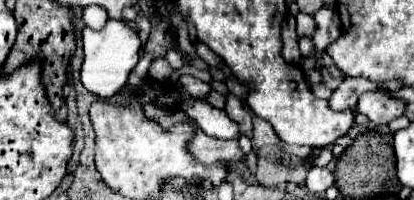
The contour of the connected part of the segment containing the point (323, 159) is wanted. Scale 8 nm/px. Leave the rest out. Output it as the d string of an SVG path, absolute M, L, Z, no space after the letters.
M321 148L319 154L313 156L313 158L307 158L307 162L309 162L311 166L327 166L327 164L331 162L331 158L333 158L331 150L329 150L329 148Z

